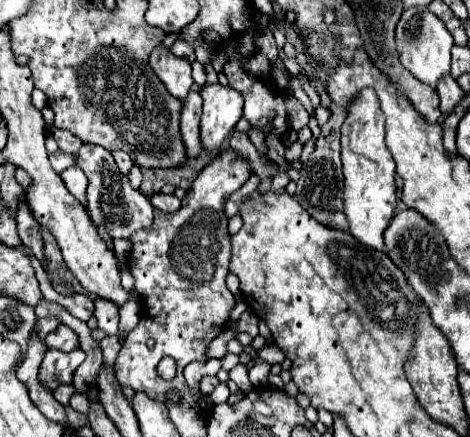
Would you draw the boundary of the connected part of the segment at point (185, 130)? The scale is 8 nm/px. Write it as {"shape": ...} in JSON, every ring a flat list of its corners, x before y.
{"shape":[[192,87,184,101,182,109,182,121,180,121,180,131,182,139,186,145,186,155,188,159,196,159,202,143,200,143,200,115,202,115,202,97,198,95,198,89]]}

